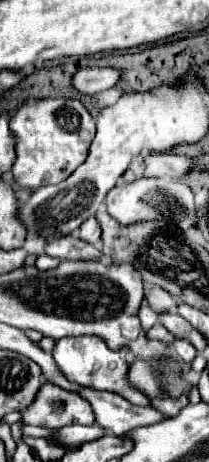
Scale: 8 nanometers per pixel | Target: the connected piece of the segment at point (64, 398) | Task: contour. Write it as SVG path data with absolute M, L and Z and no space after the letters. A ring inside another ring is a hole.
M45 382L35 396L35 402L23 410L25 424L63 428L71 424L93 424L93 408L77 392L57 388L51 382Z

